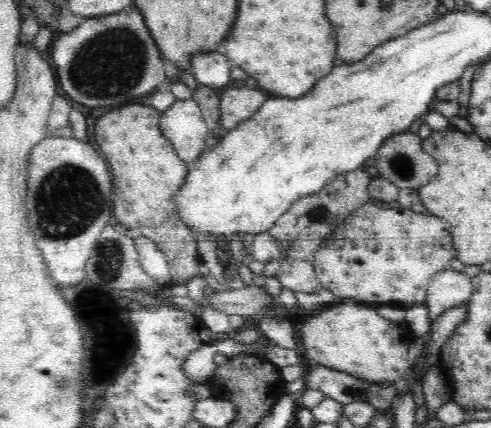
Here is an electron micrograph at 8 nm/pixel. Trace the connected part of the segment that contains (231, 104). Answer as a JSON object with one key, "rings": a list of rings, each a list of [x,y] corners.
{"rings":[[[227,86],[220,90],[220,125],[226,131],[238,127],[242,121],[250,119],[264,105],[266,99],[264,93],[254,88]]]}

